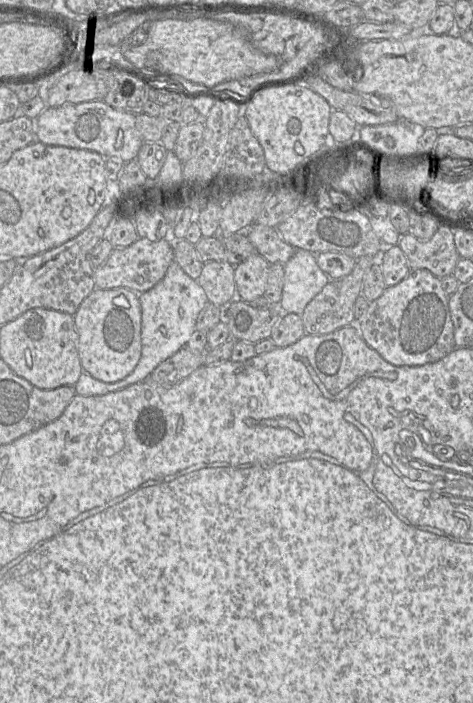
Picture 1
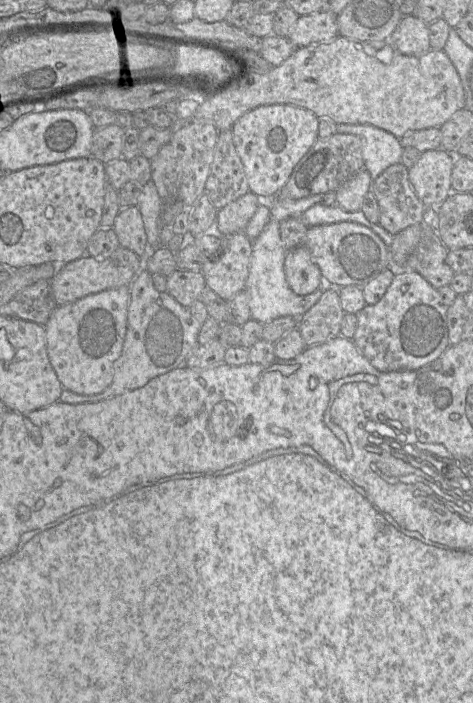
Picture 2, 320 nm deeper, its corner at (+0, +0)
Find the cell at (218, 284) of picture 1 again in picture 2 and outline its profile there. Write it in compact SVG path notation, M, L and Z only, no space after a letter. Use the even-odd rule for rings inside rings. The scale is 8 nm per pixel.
M177 269L166 279L166 292L185 307L190 307L199 300L199 295L206 288L205 278L201 272Z

